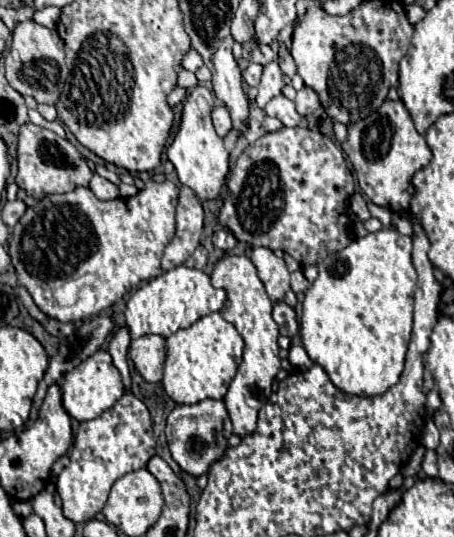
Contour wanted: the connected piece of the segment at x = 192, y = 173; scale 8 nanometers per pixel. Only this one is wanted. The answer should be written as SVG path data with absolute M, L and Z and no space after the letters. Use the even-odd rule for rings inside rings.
M207 88L189 90L183 106L181 128L173 144L167 148L167 158L173 162L179 182L183 186L189 186L199 200L217 198L229 172L229 152L225 150L223 140L215 134L215 128L211 124L211 110L213 110L213 94Z

